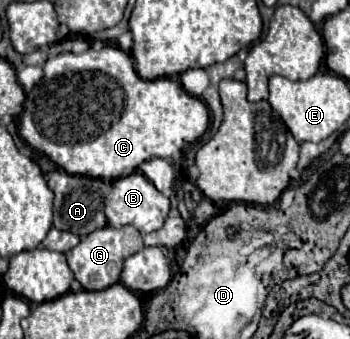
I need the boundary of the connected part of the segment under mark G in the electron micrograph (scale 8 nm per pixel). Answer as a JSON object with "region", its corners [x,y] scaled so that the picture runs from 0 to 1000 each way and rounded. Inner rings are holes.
{"region":[[[297,667],[291,678],[251,690],[240,708],[229,708],[223,726],[211,726],[200,743],[189,743],[189,767],[240,855],[297,855],[320,838],[343,832],[343,808],[354,796],[354,761],[400,743],[406,732],[411,732],[406,696],[389,673]]]}

